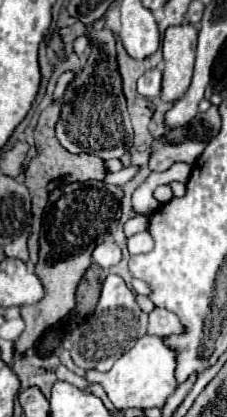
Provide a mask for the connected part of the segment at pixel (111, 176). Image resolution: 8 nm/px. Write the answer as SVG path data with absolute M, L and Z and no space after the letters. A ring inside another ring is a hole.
M125 167L125 169L121 169L121 171L114 173L109 172L104 178L103 183L122 186L123 183L127 183L135 173L137 173L137 167Z

